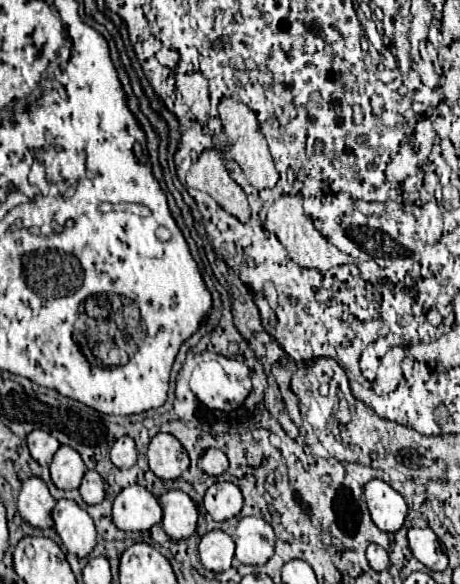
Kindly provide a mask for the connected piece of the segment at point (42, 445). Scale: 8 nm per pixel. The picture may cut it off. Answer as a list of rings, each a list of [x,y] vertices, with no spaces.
[[[33,430],[33,432],[27,436],[27,444],[29,444],[31,456],[33,456],[41,466],[51,464],[51,458],[53,458],[53,454],[55,454],[57,448],[59,448],[57,438],[53,438],[53,436],[51,436],[49,432],[45,432],[45,430]]]

